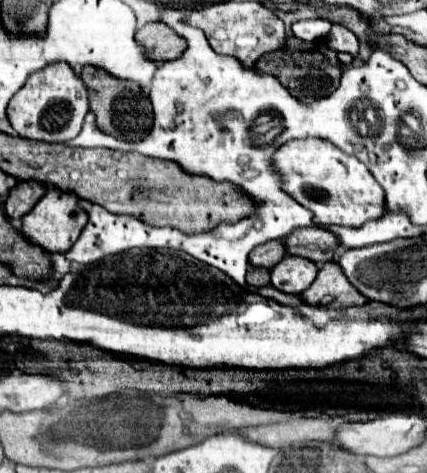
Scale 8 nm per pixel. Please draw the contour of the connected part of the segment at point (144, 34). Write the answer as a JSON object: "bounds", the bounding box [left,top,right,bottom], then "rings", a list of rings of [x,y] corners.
{"bounds":[136,21,186,61],"rings":[[[154,21],[138,29],[136,39],[146,47],[146,55],[154,61],[176,59],[186,51],[186,39],[178,37],[178,33],[162,21]]]}

